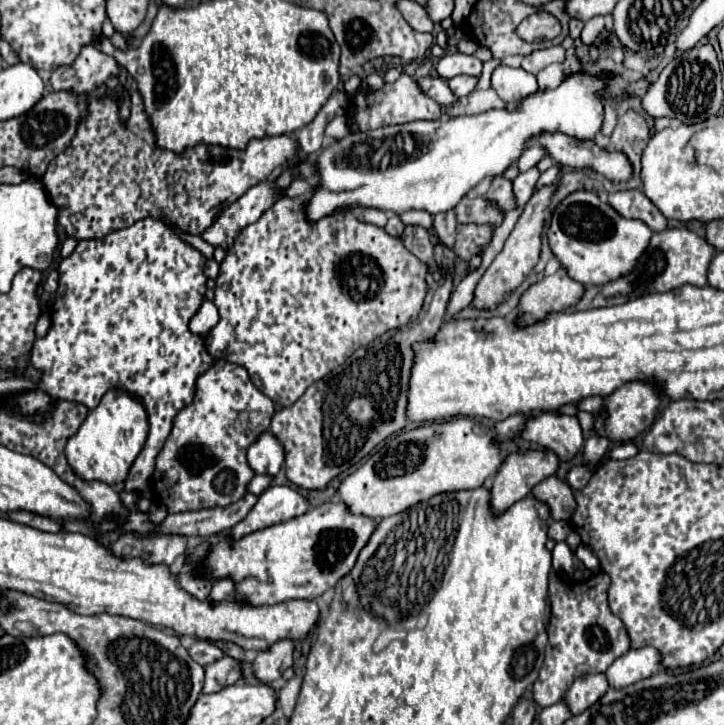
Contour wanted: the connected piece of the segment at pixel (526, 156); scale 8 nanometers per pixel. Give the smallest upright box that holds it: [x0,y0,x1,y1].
[518,144,546,172]

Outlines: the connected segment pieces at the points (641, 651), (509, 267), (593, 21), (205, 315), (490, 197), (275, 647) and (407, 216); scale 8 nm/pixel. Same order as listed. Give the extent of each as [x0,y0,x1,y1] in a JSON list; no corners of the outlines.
[[606,646,660,688],[472,184,558,308],[580,16,604,44],[188,296,220,336],[484,176,518,214],[254,640,294,684],[400,210,434,230]]

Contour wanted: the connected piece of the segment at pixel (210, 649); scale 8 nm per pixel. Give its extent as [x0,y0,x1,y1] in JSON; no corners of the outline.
[188,640,224,666]

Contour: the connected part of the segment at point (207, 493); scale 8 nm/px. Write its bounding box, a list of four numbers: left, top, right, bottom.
[152,360,274,512]

